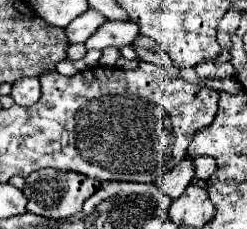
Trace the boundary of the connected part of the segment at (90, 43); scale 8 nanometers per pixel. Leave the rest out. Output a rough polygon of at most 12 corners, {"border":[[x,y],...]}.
{"border":[[107,20],[85,46],[121,50],[139,36],[137,24]]}

